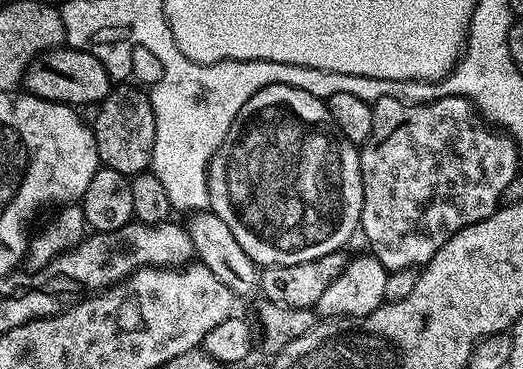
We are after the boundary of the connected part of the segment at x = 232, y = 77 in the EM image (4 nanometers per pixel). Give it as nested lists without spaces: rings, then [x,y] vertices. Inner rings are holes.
[[[167,27],[164,31],[152,31],[150,53],[162,61],[162,81],[150,88],[154,109],[154,149],[150,171],[158,177],[173,208],[183,213],[201,211],[208,207],[208,163],[214,153],[226,141],[234,117],[258,93],[268,85],[268,61],[242,61],[227,59],[217,63],[195,63],[178,49]]]

